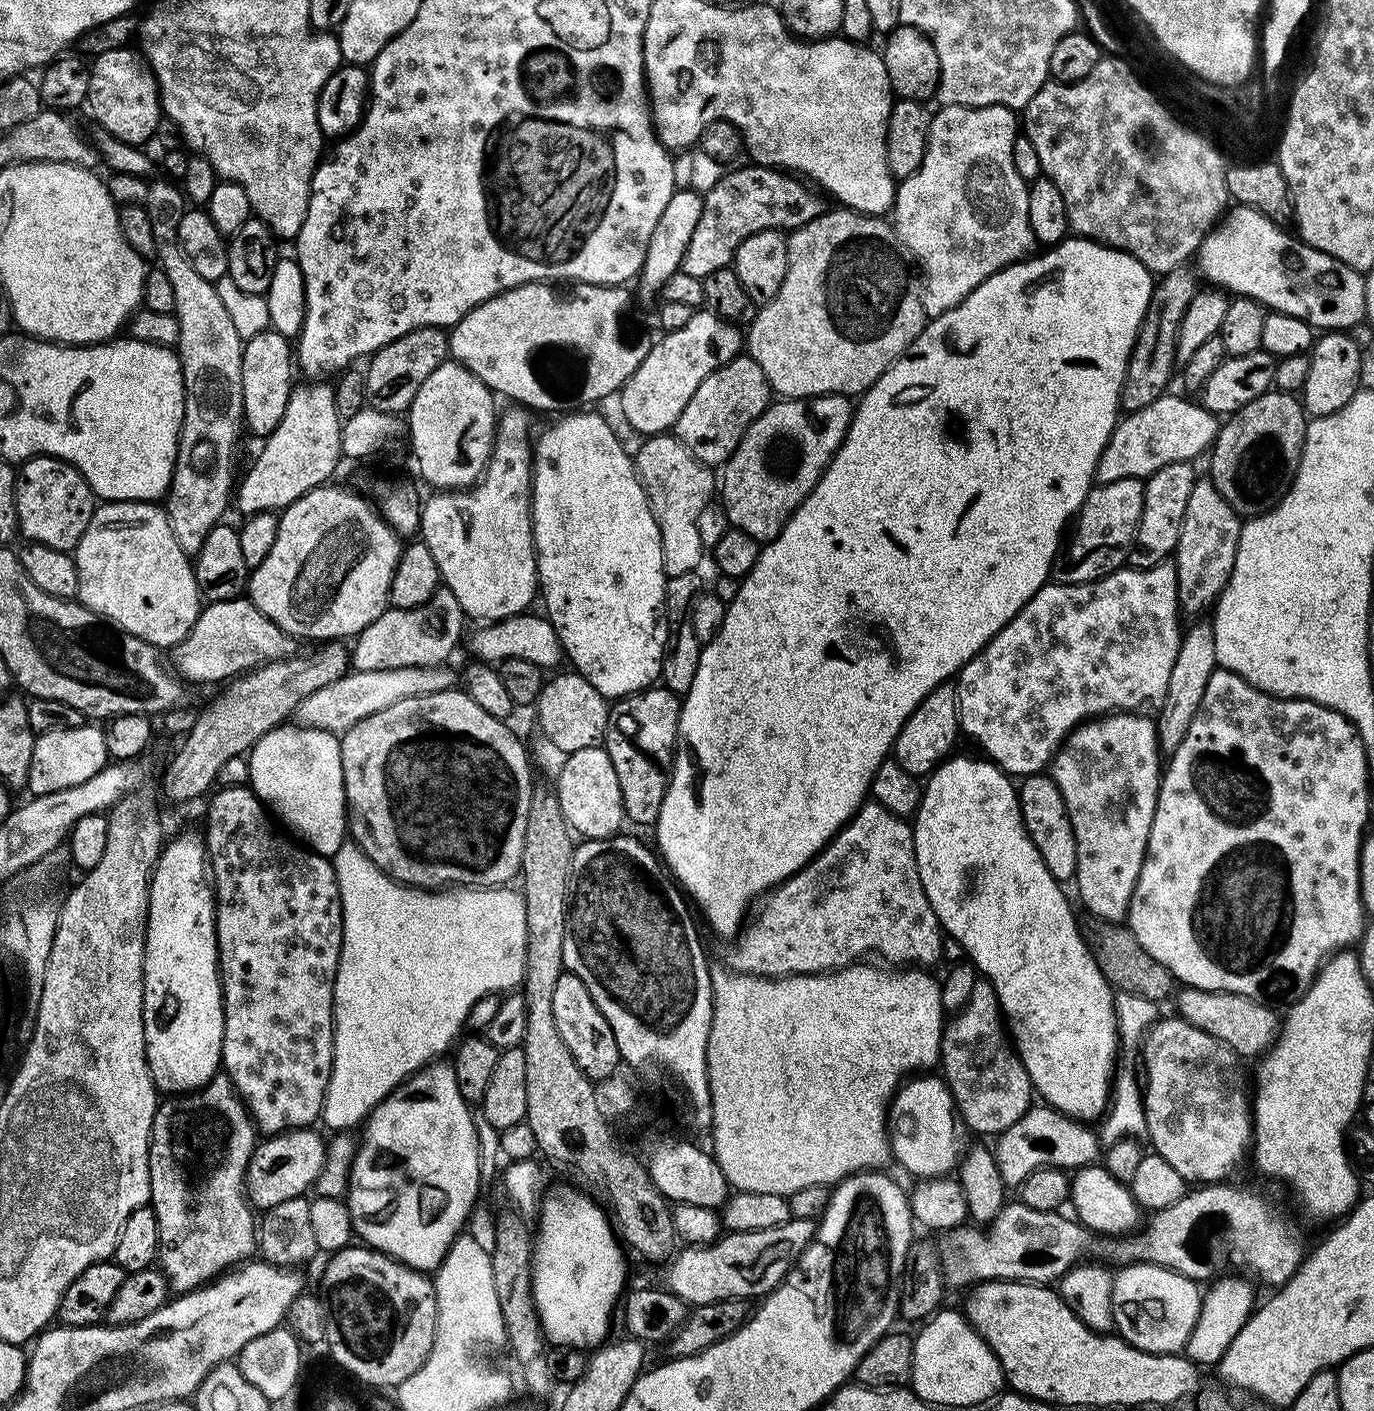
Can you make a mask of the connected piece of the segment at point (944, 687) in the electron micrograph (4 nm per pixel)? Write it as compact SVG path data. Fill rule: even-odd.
M945 682L937 686L916 707L910 718L906 718L894 745L894 759L898 762L898 766L902 766L902 770L906 770L911 776L927 777L953 751L951 748L956 744L956 736L960 735L956 686L955 683Z

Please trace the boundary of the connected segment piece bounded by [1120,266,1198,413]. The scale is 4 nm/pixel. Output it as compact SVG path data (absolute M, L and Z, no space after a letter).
M1185 266L1170 270L1170 274L1155 281L1148 309L1142 318L1140 336L1136 339L1136 345L1128 359L1128 369L1120 395L1120 406L1125 413L1142 410L1169 391L1168 383L1172 380L1172 371L1177 371L1178 368L1178 326L1182 326L1182 314L1186 314L1186 306L1190 306L1190 298L1194 298L1198 290L1196 280L1198 281L1197 273L1191 267Z

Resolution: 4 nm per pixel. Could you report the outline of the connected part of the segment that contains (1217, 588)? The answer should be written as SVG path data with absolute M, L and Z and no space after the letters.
M1197 479L1194 490L1186 502L1186 514L1182 518L1182 534L1174 553L1174 563L1178 574L1178 602L1185 617L1199 617L1219 600L1228 585L1228 575L1232 573L1234 558L1240 541L1241 517L1218 494L1211 479Z

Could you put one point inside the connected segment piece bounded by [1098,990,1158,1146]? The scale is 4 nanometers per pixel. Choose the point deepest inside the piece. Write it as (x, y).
(1124, 1118)

